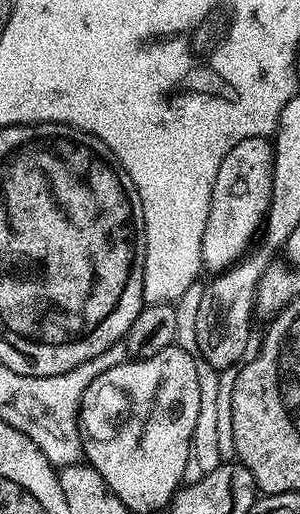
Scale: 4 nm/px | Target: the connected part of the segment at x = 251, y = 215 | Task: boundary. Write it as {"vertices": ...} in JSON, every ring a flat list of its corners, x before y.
{"vertices":[[252,137,240,141,240,145,232,148,224,161,220,161,220,173,216,173,216,181,212,185,208,225,204,225,202,242,202,265,207,272,221,273,247,254,246,246,255,242,266,222,273,181,274,149,269,138]]}

